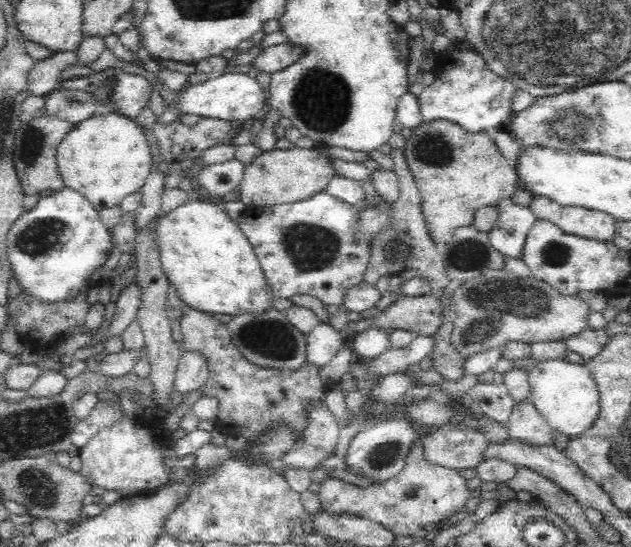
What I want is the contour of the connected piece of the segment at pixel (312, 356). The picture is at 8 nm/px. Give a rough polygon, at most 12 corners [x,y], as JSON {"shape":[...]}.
{"shape":[[320,323],[306,335],[307,361],[323,367],[346,343]]}

